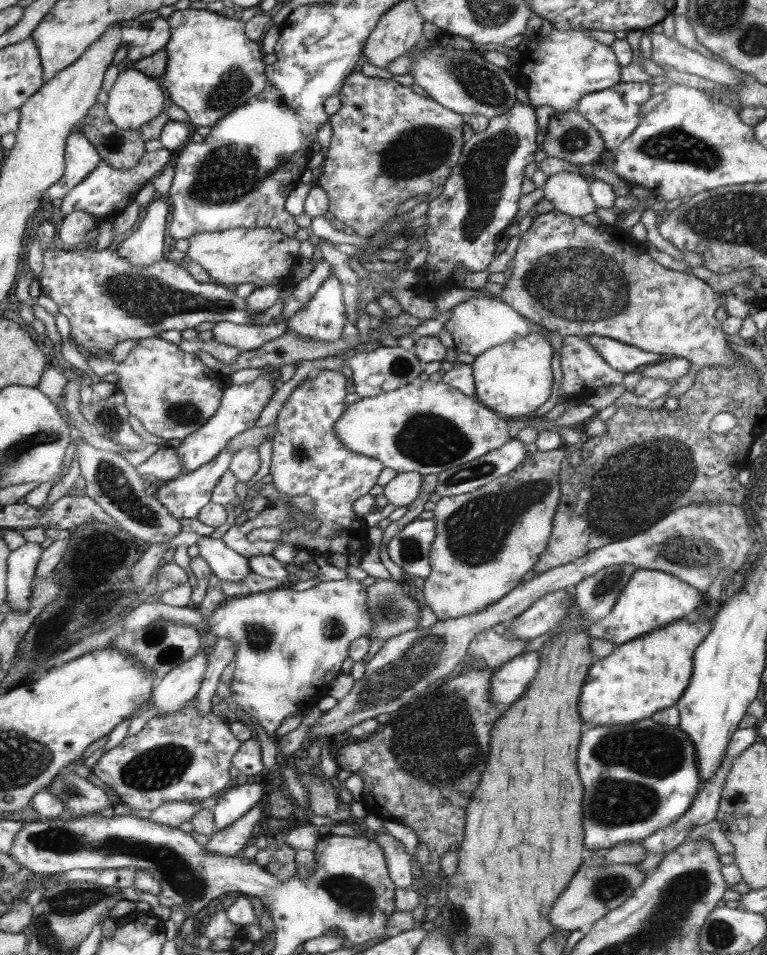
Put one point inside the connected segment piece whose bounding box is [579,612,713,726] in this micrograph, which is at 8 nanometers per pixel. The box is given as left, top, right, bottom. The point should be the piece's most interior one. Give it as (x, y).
(650, 673)

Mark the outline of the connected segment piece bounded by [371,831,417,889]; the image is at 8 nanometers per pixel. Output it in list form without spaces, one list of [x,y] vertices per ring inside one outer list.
[[[387,831],[371,834],[373,839],[383,847],[390,877],[397,887],[411,889],[417,878],[413,873],[411,856],[400,841]]]

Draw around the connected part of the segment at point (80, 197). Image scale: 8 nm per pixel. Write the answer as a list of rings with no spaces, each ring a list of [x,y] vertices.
[[[164,147],[162,149],[148,151],[143,154],[143,158],[139,161],[138,165],[128,170],[120,170],[119,167],[113,167],[110,163],[101,160],[100,164],[63,198],[61,211],[64,215],[68,215],[75,210],[88,212],[98,222],[108,218],[116,219],[120,212],[134,200],[134,196],[138,194],[138,190],[142,190],[142,186],[152,176],[156,176],[158,172],[163,172],[167,168],[170,160],[173,160],[172,153]]]

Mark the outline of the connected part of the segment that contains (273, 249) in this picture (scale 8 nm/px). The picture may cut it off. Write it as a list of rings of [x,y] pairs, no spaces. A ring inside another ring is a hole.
[[[252,228],[252,229],[228,229],[220,232],[199,232],[192,237],[188,237],[189,247],[186,250],[186,261],[195,262],[204,267],[216,283],[221,285],[228,284],[248,284],[254,283],[258,287],[268,286],[268,284],[280,284],[280,280],[289,280],[292,282],[292,266],[298,264],[301,259],[298,256],[300,242],[291,235],[286,235],[282,231],[270,228]]]

